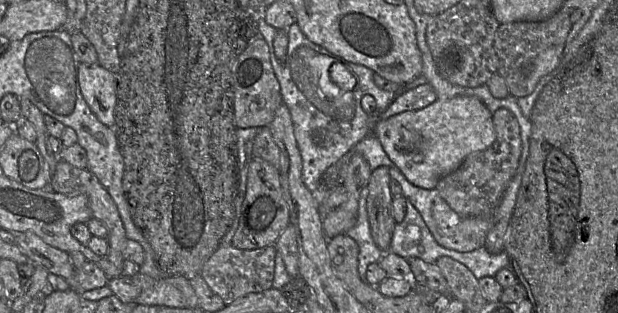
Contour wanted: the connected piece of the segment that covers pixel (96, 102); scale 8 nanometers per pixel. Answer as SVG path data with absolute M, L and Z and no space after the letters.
M79 62L77 80L81 93L96 117L108 127L115 125L116 77L99 63Z

